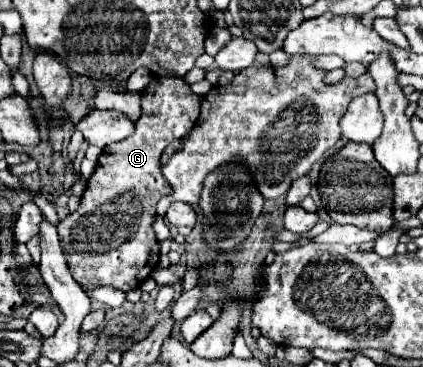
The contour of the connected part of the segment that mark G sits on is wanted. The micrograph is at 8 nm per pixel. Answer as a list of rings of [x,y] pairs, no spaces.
[[[155,77],[145,87],[145,95],[141,99],[141,117],[135,121],[135,131],[127,139],[111,143],[111,147],[101,153],[97,169],[87,183],[87,191],[81,199],[79,209],[67,215],[67,219],[61,221],[57,227],[61,243],[65,245],[67,265],[71,267],[71,275],[77,283],[87,287],[109,285],[127,293],[139,287],[157,267],[159,241],[153,233],[153,221],[157,217],[155,207],[161,197],[173,193],[171,185],[161,173],[161,155],[167,145],[171,145],[175,139],[183,139],[195,127],[195,121],[199,117],[199,103],[201,97],[191,93],[189,85],[181,77]]]

